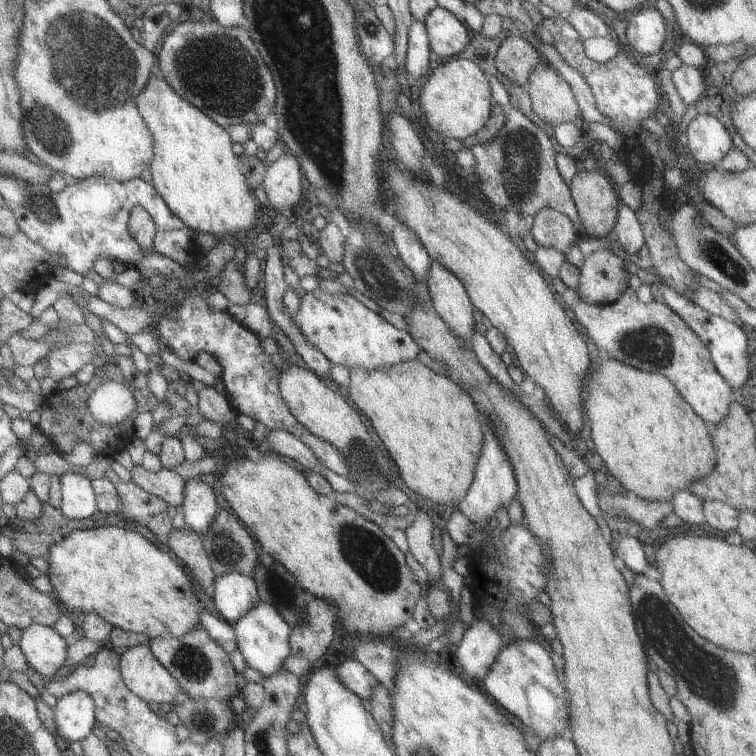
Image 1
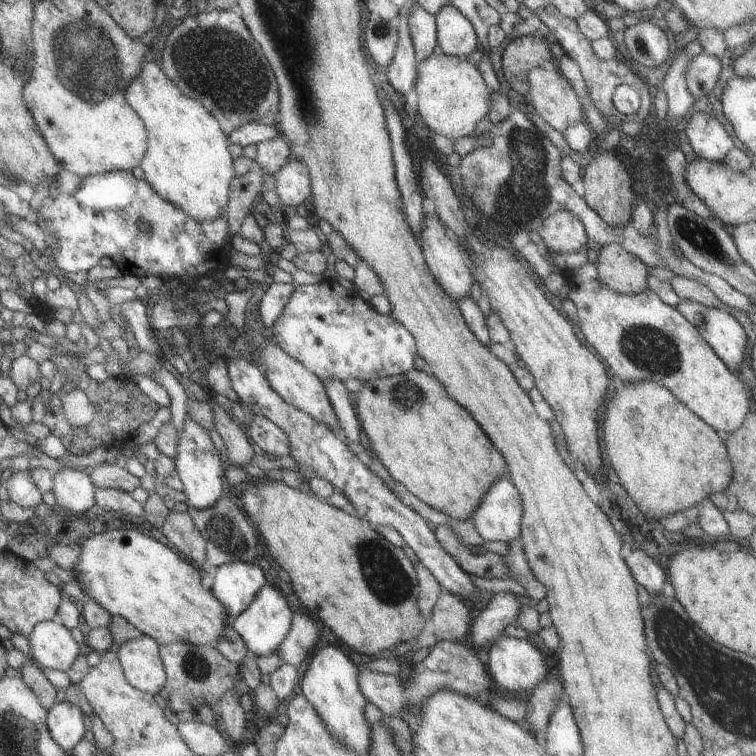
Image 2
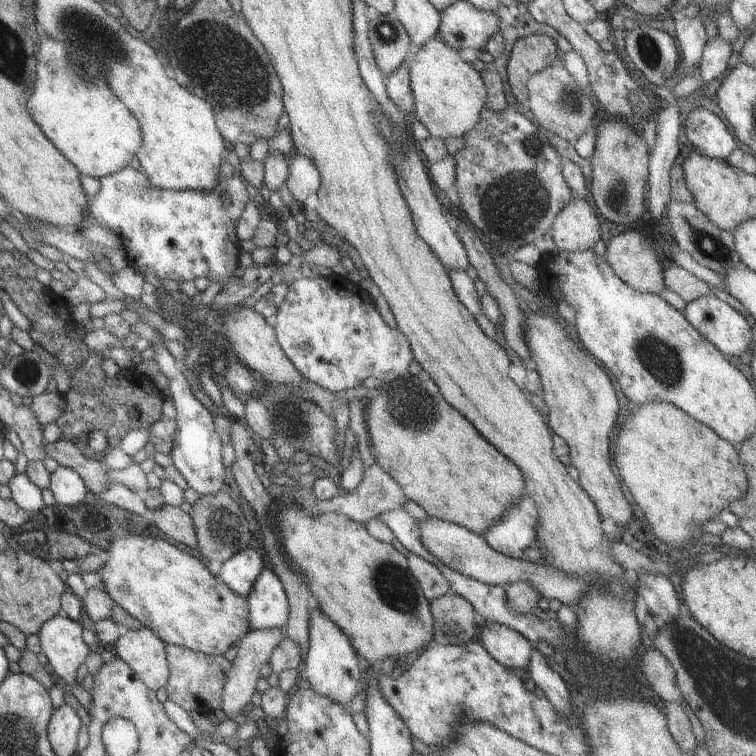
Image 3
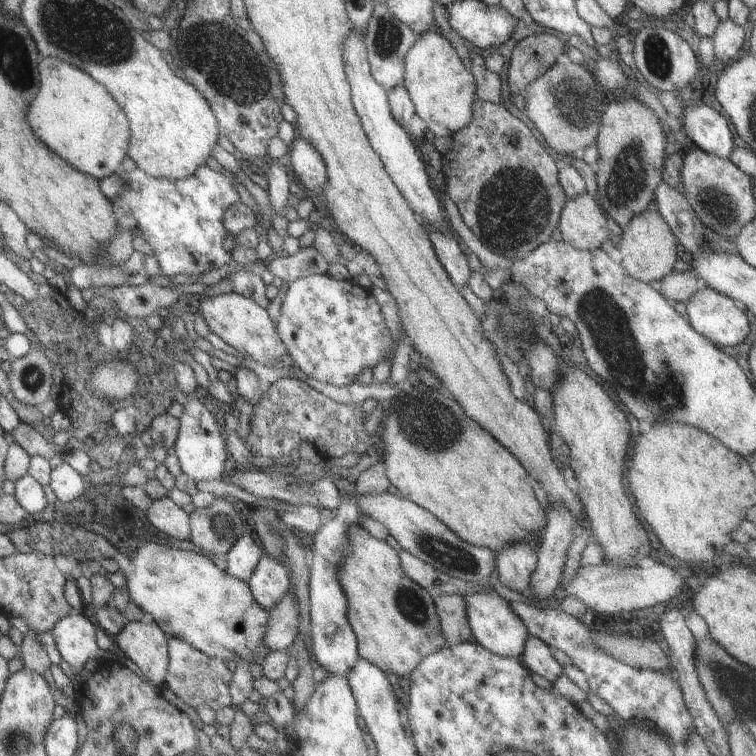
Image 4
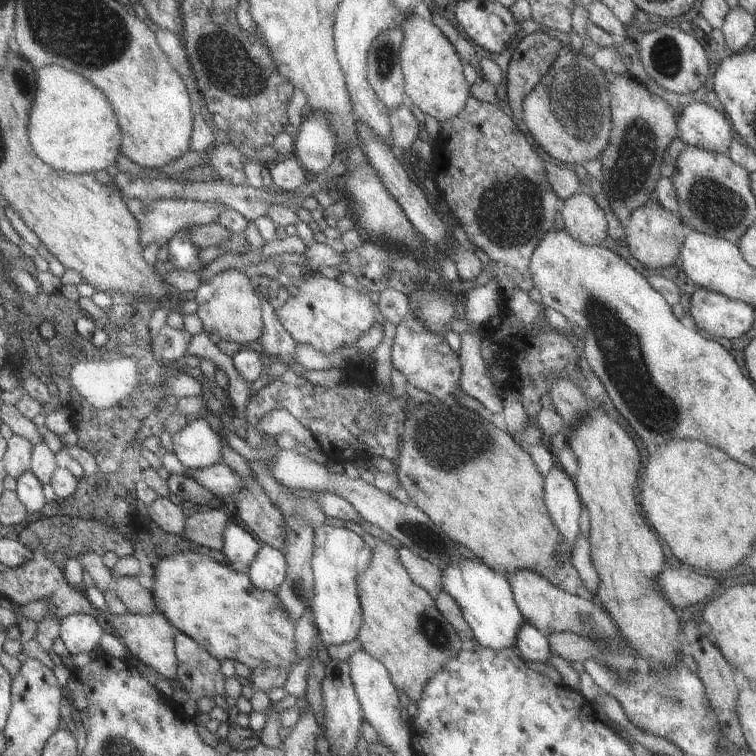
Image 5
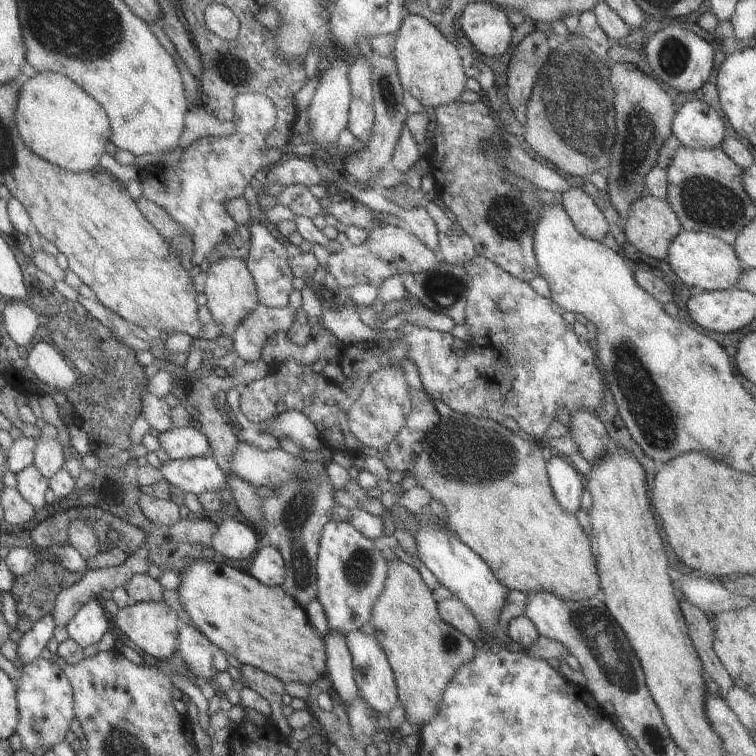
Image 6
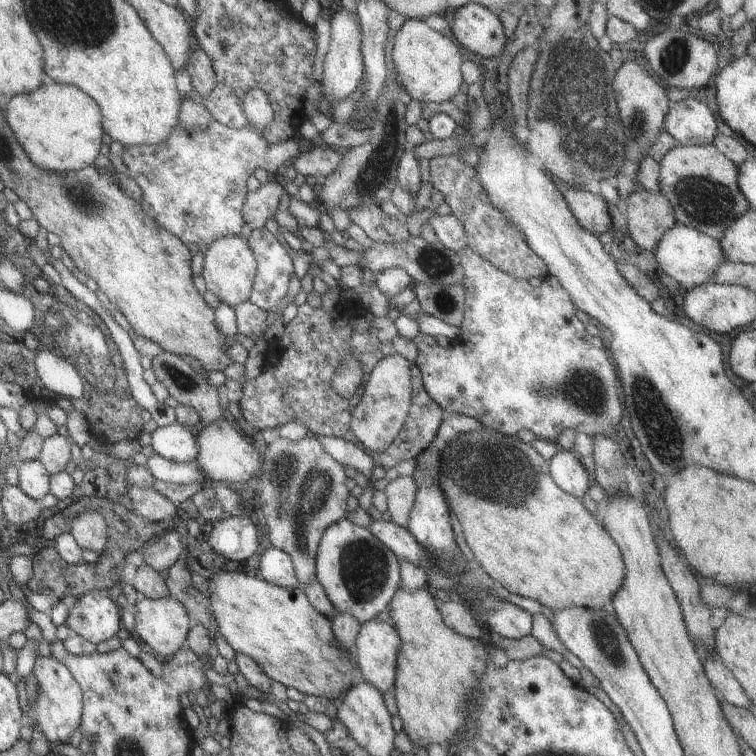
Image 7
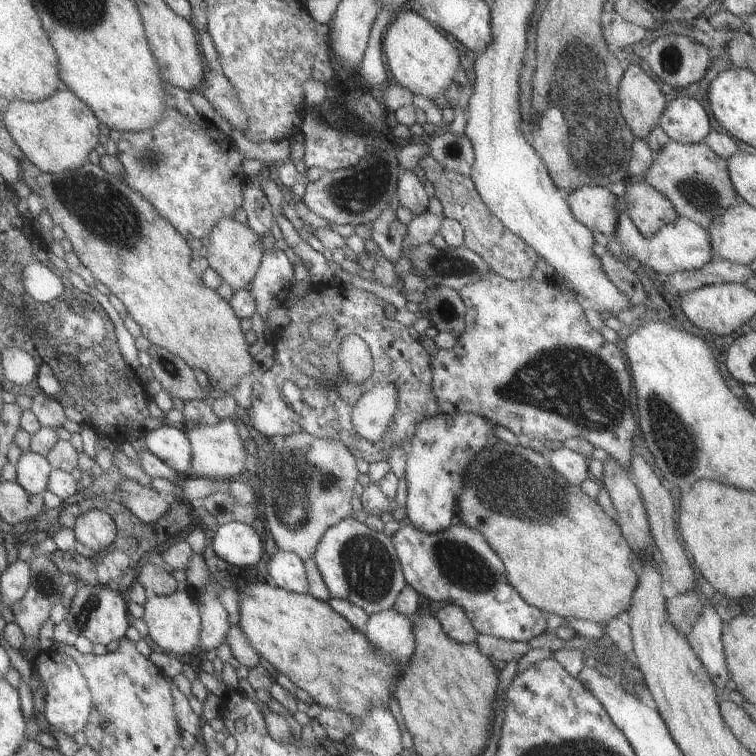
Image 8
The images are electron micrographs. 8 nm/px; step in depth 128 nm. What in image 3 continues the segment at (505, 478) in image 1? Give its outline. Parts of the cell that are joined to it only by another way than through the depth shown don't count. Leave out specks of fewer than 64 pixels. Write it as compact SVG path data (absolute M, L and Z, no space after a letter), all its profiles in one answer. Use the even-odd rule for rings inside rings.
M527 496L521 497L481 536L494 551L514 559L523 559L523 551L536 542L537 521L536 502Z

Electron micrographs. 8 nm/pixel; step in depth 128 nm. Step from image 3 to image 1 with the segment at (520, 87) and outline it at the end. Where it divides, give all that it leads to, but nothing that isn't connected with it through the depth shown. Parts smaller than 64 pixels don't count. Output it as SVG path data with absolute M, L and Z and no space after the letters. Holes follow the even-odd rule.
M511 33L500 44L494 62L496 69L511 83L525 84L528 74L542 62L540 54L518 34Z

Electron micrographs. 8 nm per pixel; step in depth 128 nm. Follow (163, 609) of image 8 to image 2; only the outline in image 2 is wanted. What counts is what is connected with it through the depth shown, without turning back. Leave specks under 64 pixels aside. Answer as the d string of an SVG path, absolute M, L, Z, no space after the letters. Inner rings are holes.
M143 635L120 643L116 652L125 680L151 696L159 692L166 679L158 646L156 640Z

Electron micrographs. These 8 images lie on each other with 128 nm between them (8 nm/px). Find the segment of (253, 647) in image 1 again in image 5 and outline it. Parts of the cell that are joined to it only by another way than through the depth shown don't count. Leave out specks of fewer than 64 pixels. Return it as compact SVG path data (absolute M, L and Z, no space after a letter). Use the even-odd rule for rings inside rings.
M263 545L259 547L244 571L257 590L275 592L284 579L286 562L279 549Z

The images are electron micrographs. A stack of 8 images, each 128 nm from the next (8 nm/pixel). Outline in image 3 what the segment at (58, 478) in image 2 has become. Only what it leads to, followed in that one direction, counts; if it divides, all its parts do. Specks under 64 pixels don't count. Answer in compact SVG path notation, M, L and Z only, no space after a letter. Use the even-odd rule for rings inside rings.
M57 465L49 477L47 488L57 505L70 507L86 503L88 490L84 480L73 469Z

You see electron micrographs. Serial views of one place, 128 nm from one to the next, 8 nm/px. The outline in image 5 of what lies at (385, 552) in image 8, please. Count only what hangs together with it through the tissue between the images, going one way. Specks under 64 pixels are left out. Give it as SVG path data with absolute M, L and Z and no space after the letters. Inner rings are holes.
M328 522L314 530L313 550L310 558L313 596L311 612L319 639L325 648L329 644L343 644L353 640L362 621L356 579L368 568L370 550L365 542L347 528L332 527Z

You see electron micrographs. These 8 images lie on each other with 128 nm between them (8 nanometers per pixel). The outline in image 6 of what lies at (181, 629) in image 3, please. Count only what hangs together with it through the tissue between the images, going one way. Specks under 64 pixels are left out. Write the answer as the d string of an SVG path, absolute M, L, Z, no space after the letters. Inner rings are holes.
M193 561L189 566L186 566L180 573L181 582L177 592L179 593L179 603L183 607L183 610L187 613L187 616L191 619L191 624L203 635L209 639L209 642L216 646L217 649L224 652L229 652L241 662L241 664L251 665L264 673L270 674L283 682L297 681L304 685L312 685L318 678L323 677L326 674L325 666L325 653L324 653L324 637L321 636L309 623L306 612L289 593L286 593L281 585L279 586L265 586L258 580L255 580L249 573L234 569L232 566L214 563L213 561Z

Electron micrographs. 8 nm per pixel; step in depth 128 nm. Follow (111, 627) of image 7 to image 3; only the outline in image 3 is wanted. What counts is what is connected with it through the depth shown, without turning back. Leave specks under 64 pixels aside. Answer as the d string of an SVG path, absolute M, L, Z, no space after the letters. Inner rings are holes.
M58 614L52 616L49 620L46 620L41 628L36 632L38 643L41 649L41 658L47 668L51 668L49 671L56 677L60 677L63 680L65 687L73 696L75 700L79 702L80 706L89 713L90 694L87 693L81 686L75 686L75 671L79 668L79 665L87 658L87 654L90 653L88 644L82 639L82 628L78 620L70 618L63 618Z

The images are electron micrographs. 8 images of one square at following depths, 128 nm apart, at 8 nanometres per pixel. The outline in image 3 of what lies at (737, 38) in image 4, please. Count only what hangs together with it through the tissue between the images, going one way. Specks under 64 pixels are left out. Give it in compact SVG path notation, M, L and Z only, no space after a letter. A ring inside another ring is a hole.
M719 37L707 40L696 62L699 65L699 76L703 84L725 74L734 61L733 54L729 41Z

